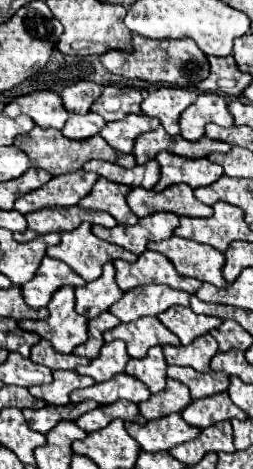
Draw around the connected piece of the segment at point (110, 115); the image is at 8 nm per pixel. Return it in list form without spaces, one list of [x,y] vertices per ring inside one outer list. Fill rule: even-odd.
[[[114,85],[102,87],[100,99],[92,105],[92,111],[102,115],[106,121],[118,121],[124,119],[130,113],[140,115],[140,103],[142,95],[136,89],[118,89]]]

